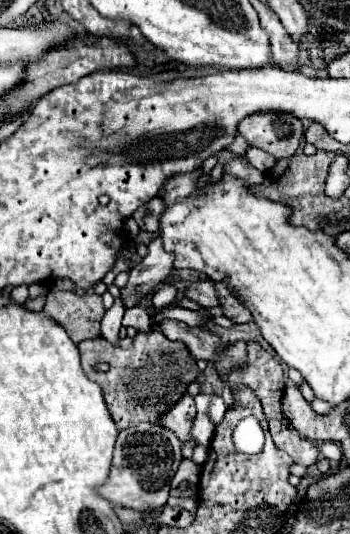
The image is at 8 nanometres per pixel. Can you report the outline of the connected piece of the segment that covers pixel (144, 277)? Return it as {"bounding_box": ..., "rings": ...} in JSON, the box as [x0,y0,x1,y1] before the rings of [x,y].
{"bounding_box":[120,236,174,308],"rings":[[[156,236],[148,246],[148,256],[128,272],[128,284],[120,290],[124,308],[136,306],[146,294],[164,282],[172,272],[174,256],[162,248],[162,238]]]}

